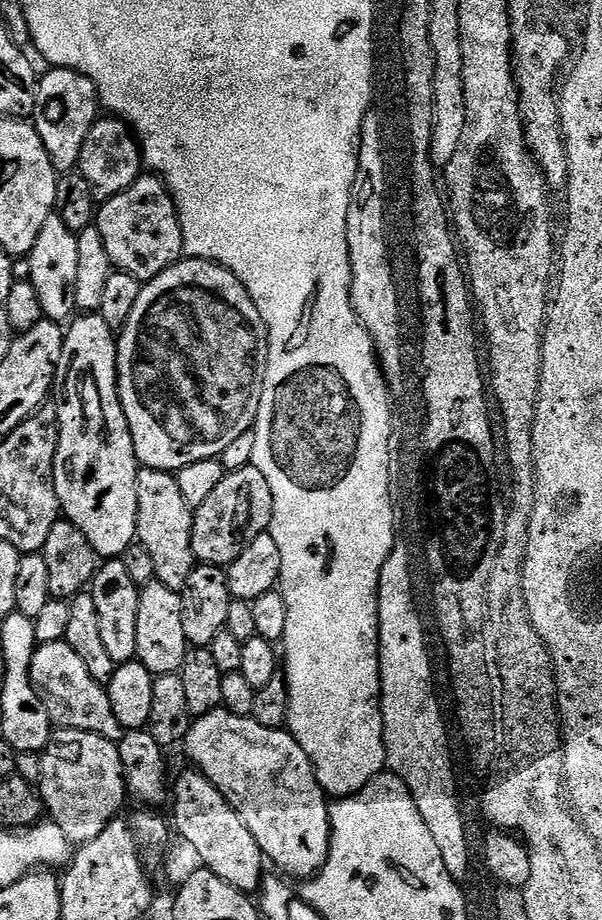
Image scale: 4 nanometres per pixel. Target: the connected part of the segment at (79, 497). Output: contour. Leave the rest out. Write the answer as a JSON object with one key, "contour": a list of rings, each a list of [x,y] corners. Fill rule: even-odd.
{"contour":[[[80,314],[71,321],[70,327],[64,333],[64,345],[60,351],[59,367],[62,369],[62,379],[58,384],[58,392],[60,388],[60,397],[54,401],[56,410],[56,426],[59,428],[58,442],[56,443],[56,457],[54,458],[54,486],[56,493],[60,499],[60,511],[74,526],[78,526],[78,530],[82,530],[82,534],[86,534],[86,542],[90,542],[90,546],[100,558],[120,558],[123,557],[124,551],[132,547],[136,540],[136,519],[138,518],[138,490],[136,489],[136,479],[140,473],[138,461],[136,459],[136,451],[134,450],[134,442],[130,434],[130,426],[126,422],[126,414],[122,410],[122,402],[120,401],[119,386],[117,384],[116,375],[116,350],[117,337],[114,330],[110,326],[106,326],[106,322],[99,314]]]}

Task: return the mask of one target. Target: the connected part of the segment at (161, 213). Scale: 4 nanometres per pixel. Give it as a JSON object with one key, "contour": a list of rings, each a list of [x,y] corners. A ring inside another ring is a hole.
{"contour":[[[141,174],[122,194],[103,201],[95,213],[94,227],[101,232],[111,267],[142,282],[162,274],[184,256],[176,207],[168,188],[156,174]]]}

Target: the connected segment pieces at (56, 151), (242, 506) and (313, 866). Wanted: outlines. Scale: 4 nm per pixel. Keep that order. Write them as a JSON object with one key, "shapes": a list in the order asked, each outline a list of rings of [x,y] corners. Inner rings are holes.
{"shapes":[[[[49,67],[47,71],[36,84],[36,105],[30,120],[36,125],[38,138],[42,138],[42,146],[46,146],[46,154],[50,154],[57,173],[71,173],[80,163],[86,134],[90,134],[90,126],[94,126],[98,118],[96,87],[90,78],[69,68]]],[[[247,466],[242,469],[225,471],[222,482],[194,509],[192,517],[192,555],[201,564],[212,564],[224,568],[232,564],[242,550],[254,538],[272,527],[274,498],[270,494],[270,482],[262,478],[262,470]]],[[[221,706],[191,721],[187,746],[188,756],[193,760],[191,763],[227,798],[257,840],[263,855],[269,861],[272,859],[285,877],[311,878],[320,871],[320,867],[328,860],[328,839],[332,837],[332,827],[328,821],[330,804],[306,750],[302,750],[291,732],[283,727],[267,729],[251,716],[236,716]]]]}

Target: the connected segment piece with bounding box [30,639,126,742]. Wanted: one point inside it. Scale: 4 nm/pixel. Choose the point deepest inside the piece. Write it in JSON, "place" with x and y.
{"place":[59,677]}

